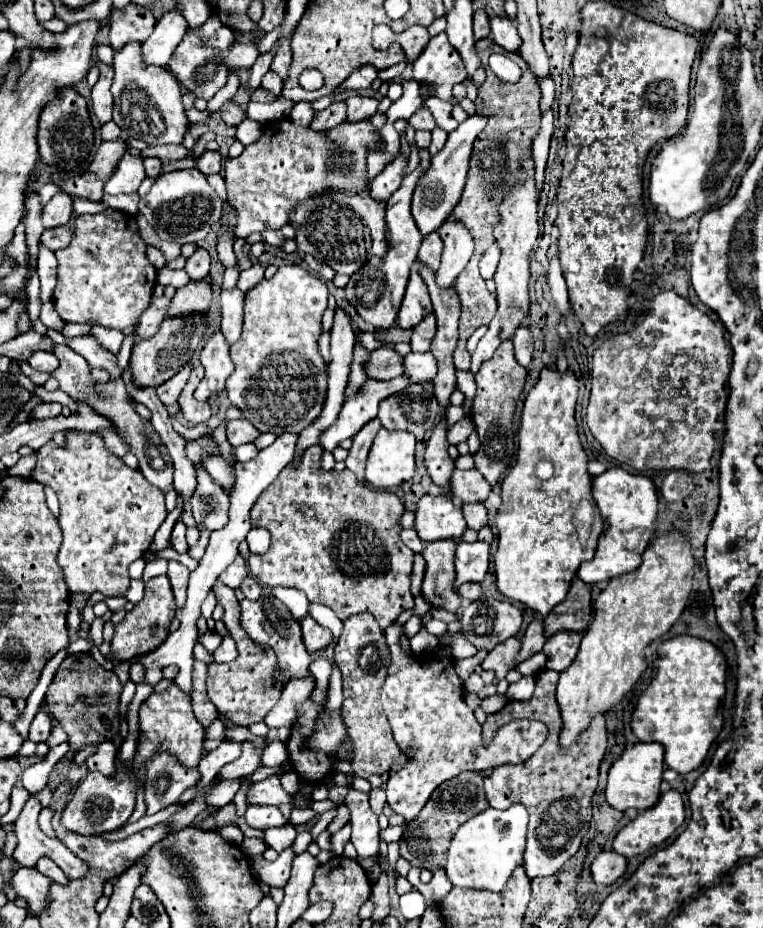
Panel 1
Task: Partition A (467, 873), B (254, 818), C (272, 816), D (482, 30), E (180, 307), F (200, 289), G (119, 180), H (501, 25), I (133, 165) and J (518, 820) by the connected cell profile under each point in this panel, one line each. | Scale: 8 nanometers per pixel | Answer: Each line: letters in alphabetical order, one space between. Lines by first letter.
A J
B C
D
E F
G I
H

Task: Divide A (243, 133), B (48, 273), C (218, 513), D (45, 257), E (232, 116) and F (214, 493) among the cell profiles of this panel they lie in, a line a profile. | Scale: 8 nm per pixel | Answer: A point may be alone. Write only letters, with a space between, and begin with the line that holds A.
A
B D
C F
E

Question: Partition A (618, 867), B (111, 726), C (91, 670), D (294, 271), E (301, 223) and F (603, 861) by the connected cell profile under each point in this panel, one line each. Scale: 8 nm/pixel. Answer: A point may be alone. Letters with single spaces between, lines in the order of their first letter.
A F
B C
D
E

